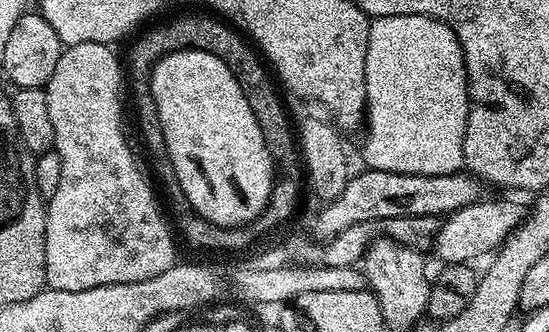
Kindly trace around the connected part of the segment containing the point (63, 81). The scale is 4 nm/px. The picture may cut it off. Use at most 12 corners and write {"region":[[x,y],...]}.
{"region":[[69,44],[44,88],[58,190],[54,290],[146,282],[177,263],[124,137],[126,76]]}

